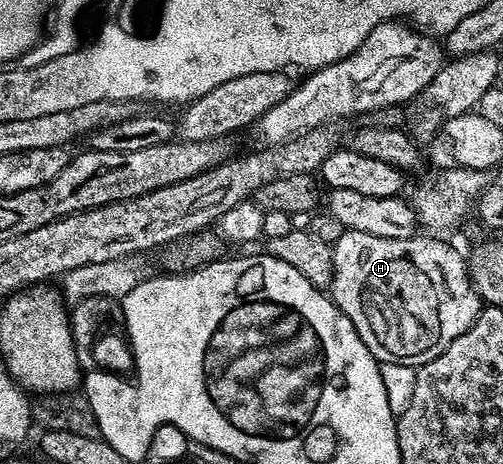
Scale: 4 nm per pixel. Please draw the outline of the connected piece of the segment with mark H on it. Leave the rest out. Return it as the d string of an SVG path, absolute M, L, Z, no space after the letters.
M348 229L342 232L334 247L334 281L329 292L334 301L352 319L352 327L364 339L364 347L380 363L400 363L421 367L436 359L464 331L474 326L484 302L470 282L468 261L450 245L434 235L415 235L388 239Z

